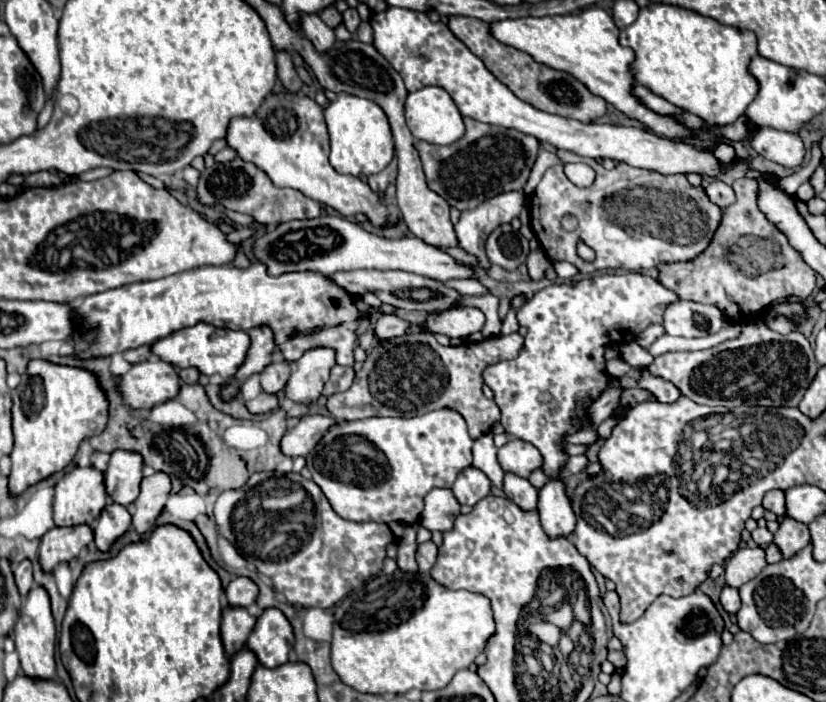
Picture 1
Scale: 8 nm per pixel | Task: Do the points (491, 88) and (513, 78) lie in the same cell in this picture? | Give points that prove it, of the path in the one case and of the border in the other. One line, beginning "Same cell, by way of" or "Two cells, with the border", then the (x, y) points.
Two cells, with the border (474, 53), (483, 61), (487, 69), (501, 83), (507, 85), (521, 101), (525, 101), (525, 103), (529, 103), (535, 109), (539, 109)

